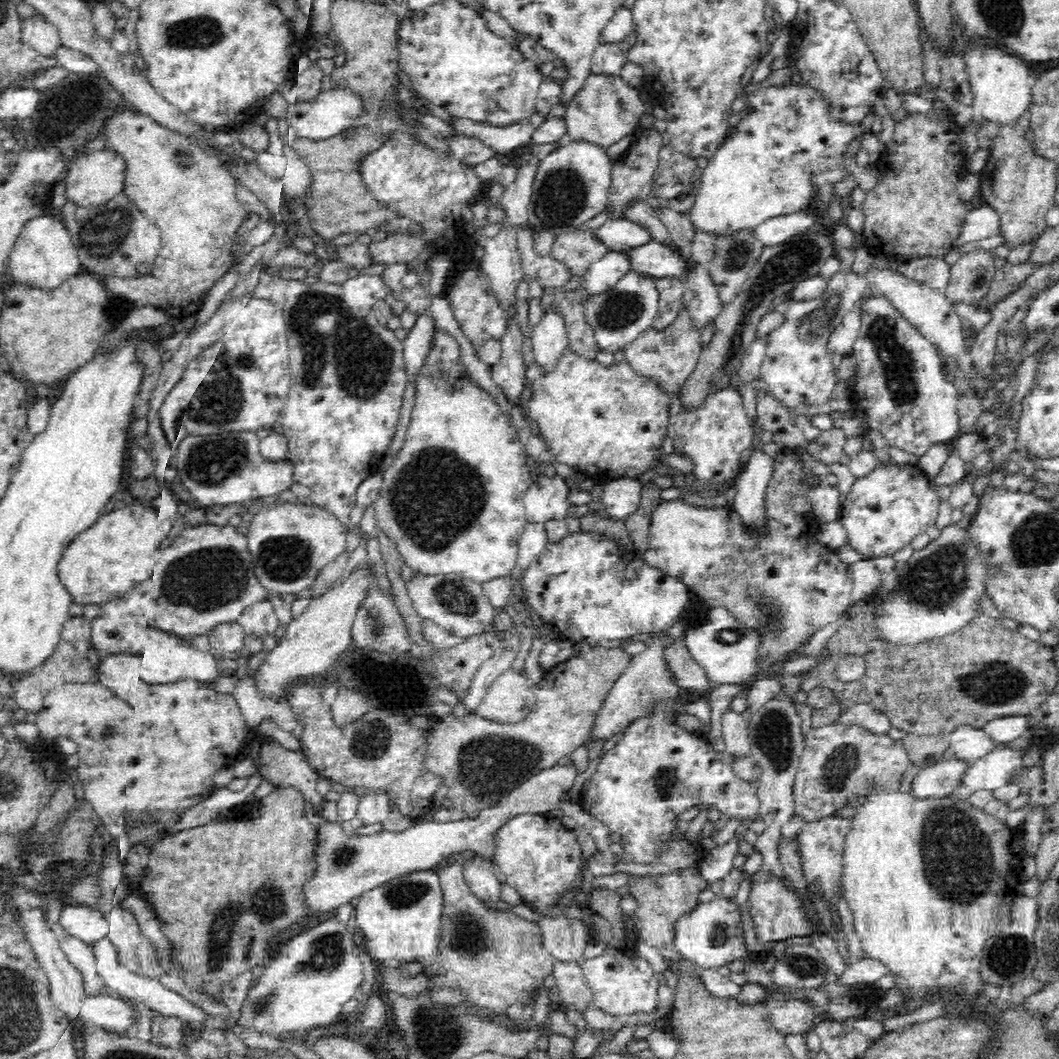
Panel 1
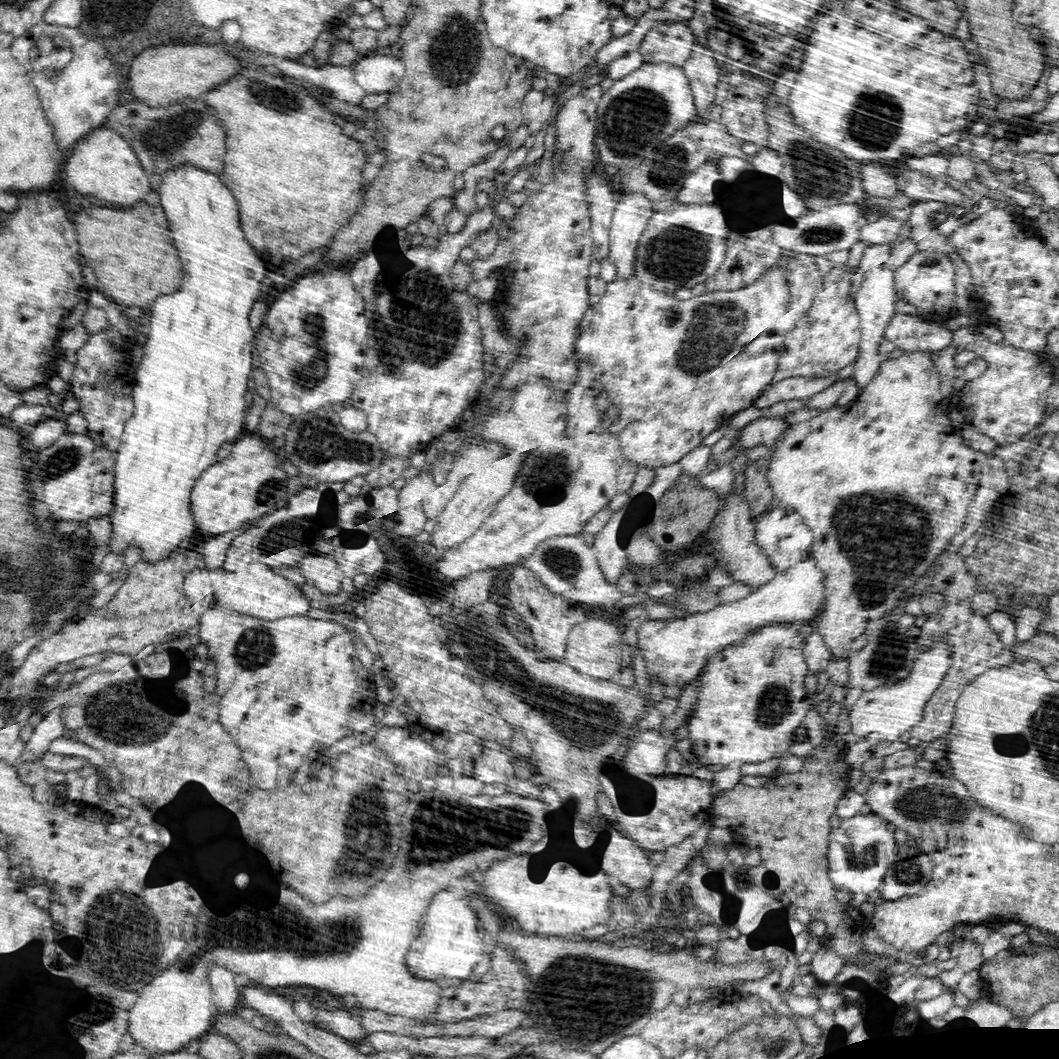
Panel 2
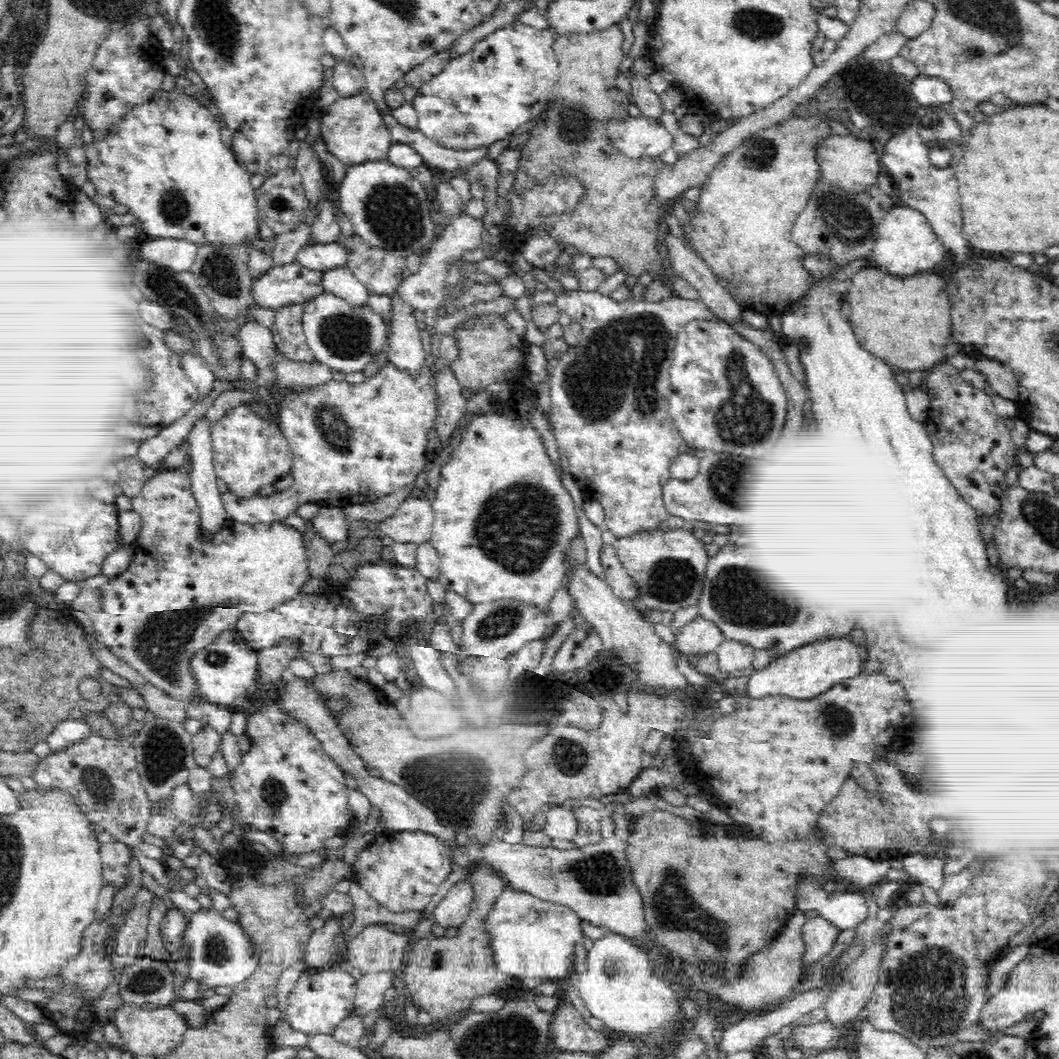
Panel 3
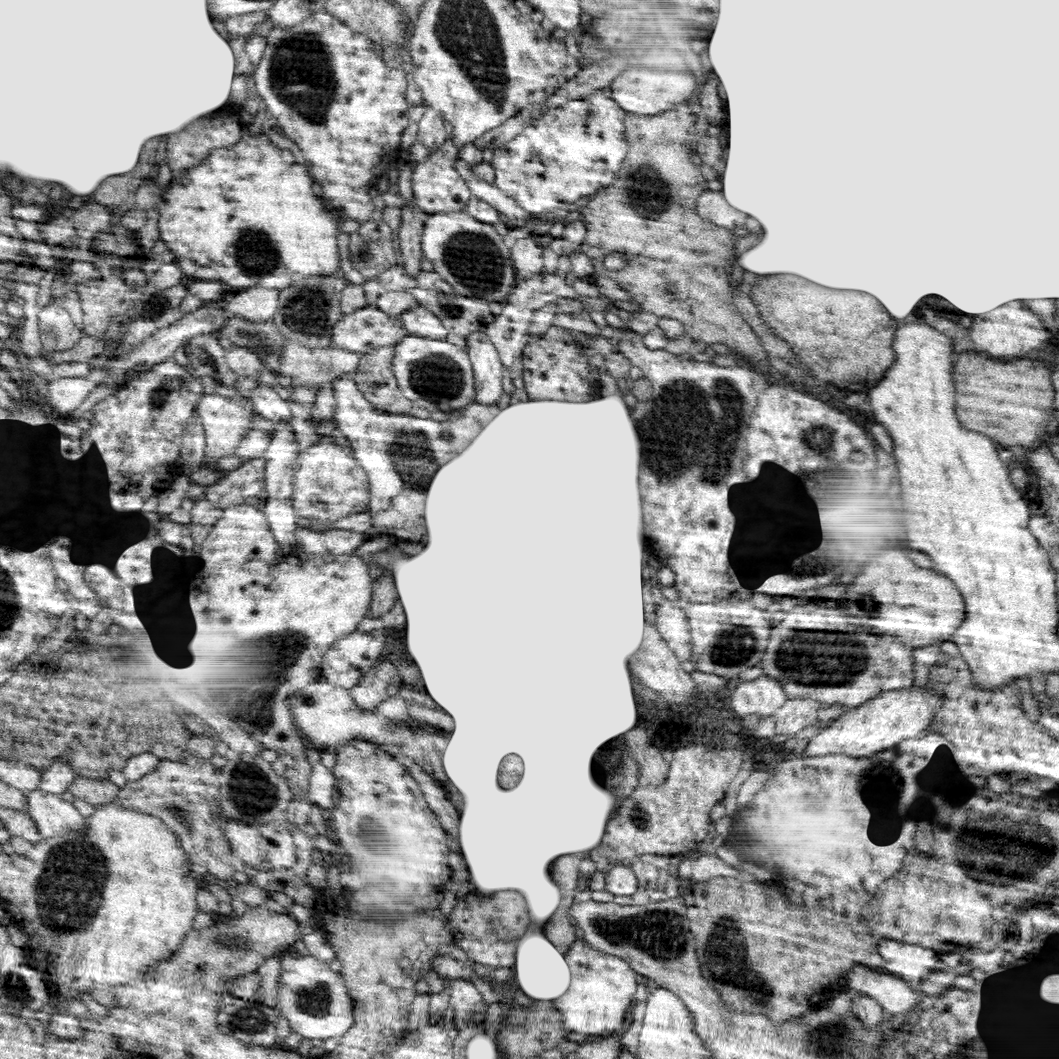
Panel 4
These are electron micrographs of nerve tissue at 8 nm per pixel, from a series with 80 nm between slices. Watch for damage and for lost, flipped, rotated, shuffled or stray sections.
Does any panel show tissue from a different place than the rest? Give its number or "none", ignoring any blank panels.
none

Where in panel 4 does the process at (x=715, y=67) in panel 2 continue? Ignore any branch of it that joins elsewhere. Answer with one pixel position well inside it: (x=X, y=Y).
(x=412, y=218)

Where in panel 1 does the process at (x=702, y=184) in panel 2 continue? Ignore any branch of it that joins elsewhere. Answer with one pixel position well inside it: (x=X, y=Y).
(x=602, y=276)

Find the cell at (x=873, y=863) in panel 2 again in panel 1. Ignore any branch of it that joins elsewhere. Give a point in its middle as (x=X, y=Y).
(x=712, y=936)

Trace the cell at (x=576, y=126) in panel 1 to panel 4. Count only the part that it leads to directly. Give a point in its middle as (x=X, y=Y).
(x=436, y=187)

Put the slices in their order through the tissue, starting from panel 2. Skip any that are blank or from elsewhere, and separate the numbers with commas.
2, 4, 3, 1

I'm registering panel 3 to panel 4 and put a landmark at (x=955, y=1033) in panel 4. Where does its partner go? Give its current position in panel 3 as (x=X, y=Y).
(x=905, y=942)

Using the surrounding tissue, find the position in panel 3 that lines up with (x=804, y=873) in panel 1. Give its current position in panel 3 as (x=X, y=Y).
(x=136, y=892)

